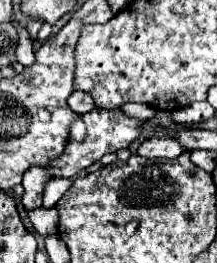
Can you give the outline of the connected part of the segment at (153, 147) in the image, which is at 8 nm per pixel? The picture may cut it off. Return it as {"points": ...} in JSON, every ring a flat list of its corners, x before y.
{"points":[[150,138,138,150,138,154,144,158,164,158,164,160,174,160,182,152,186,152,186,146,182,146,174,138]]}

